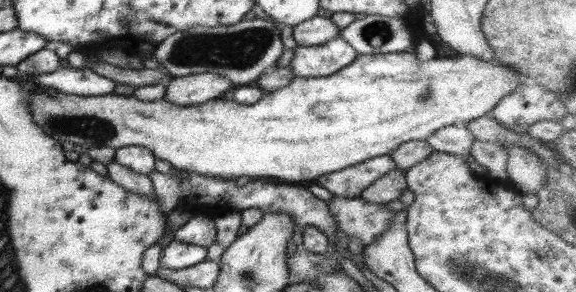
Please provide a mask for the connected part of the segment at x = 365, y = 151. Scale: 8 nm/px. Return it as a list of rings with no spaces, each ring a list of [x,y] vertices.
[[[409,50],[357,55],[348,66],[323,77],[295,77],[289,65],[275,65],[270,72],[262,73],[257,78],[263,95],[251,105],[219,98],[178,106],[163,97],[141,101],[132,94],[56,94],[52,98],[36,87],[30,90],[29,111],[39,129],[60,143],[68,141],[85,149],[141,146],[150,150],[156,160],[166,160],[176,170],[184,169],[202,176],[233,181],[239,176],[249,176],[251,180],[266,177],[281,184],[313,182],[328,190],[332,197],[342,197],[347,201],[359,198],[370,183],[395,169],[395,162],[388,154],[400,143],[424,141],[443,126],[468,122],[489,114],[499,100],[516,90],[519,82],[515,74],[517,72],[512,67],[470,55],[421,61]]]

